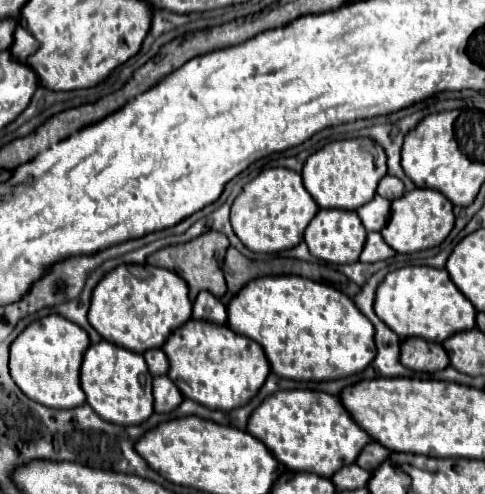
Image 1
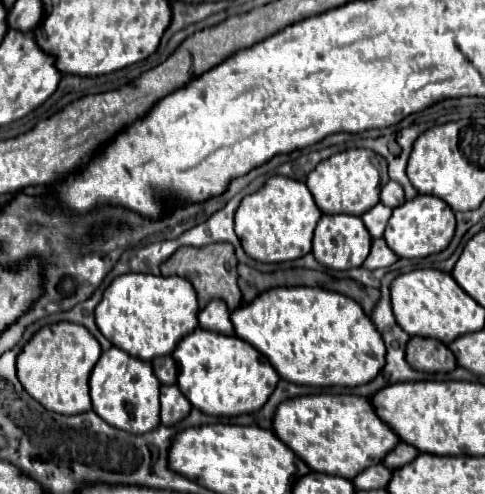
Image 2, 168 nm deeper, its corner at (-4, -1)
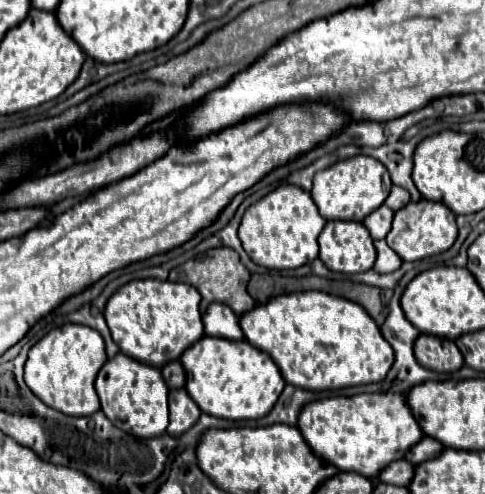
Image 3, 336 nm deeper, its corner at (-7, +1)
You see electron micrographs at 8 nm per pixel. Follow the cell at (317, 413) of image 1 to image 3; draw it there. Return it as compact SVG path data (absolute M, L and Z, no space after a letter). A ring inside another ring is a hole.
M377 392L317 400L301 410L297 426L319 458L331 462L339 470L359 472L367 478L377 476L383 468L387 468L387 464L405 458L407 450L425 436L403 392Z

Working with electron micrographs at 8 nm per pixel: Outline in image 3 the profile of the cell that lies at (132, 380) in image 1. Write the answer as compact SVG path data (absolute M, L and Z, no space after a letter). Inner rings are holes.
M119 352L115 358L105 362L105 366L97 376L95 388L101 400L101 410L117 428L123 428L123 432L131 432L133 436L139 438L161 436L165 432L169 424L169 408L167 408L169 388L159 368L147 366Z

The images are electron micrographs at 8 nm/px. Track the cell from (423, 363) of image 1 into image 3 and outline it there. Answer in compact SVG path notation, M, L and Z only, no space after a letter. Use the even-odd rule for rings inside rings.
M421 334L415 342L415 358L435 372L457 372L463 366L463 356L453 340Z

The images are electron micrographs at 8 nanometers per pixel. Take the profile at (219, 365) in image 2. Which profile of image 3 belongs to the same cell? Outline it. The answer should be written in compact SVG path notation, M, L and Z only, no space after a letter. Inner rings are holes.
M203 336L197 344L187 348L181 356L187 372L187 394L209 416L225 420L257 420L271 412L285 380L277 364L265 352L251 346L247 340L235 342L227 338Z

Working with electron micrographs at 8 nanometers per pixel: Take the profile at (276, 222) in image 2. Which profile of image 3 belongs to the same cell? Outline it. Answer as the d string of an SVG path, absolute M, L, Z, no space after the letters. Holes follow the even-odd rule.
M281 186L261 198L251 208L247 208L239 226L239 238L243 242L245 252L255 264L269 270L291 270L309 264L317 258L317 238L323 226L325 220L317 212L317 206L309 192L297 186Z

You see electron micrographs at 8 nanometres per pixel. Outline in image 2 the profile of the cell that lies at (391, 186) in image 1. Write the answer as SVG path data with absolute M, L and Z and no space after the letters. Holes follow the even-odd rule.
M390 180L390 182L382 188L382 192L380 192L380 202L386 204L388 208L400 206L400 204L404 202L404 190L402 190L402 186L400 186L398 182L392 182L392 180Z

